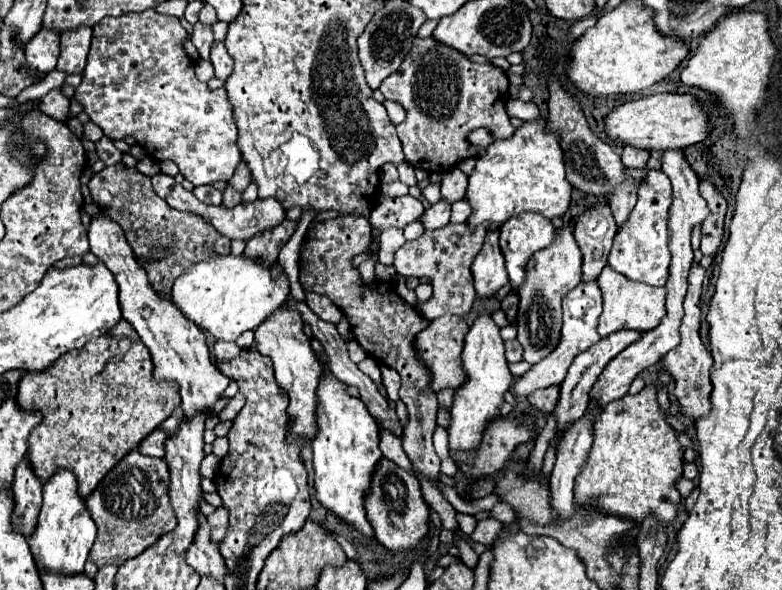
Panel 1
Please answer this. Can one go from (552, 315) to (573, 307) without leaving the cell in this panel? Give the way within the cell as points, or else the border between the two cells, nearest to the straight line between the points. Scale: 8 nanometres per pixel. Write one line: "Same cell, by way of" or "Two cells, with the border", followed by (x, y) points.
Two cells, with the border (532, 365), (547, 357), (548, 353), (551, 353), (556, 348), (563, 325), (561, 302), (582, 280)

